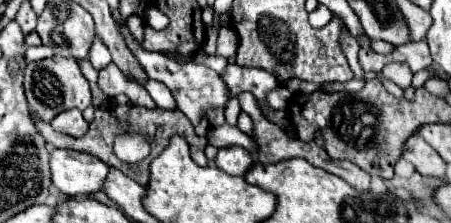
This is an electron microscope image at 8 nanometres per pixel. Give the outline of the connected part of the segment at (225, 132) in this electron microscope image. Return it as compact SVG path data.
M220 125L216 129L212 129L212 133L208 133L208 143L214 147L226 147L226 145L240 145L244 149L248 149L250 153L256 151L256 143L252 143L252 139L242 133L238 127L234 125Z

